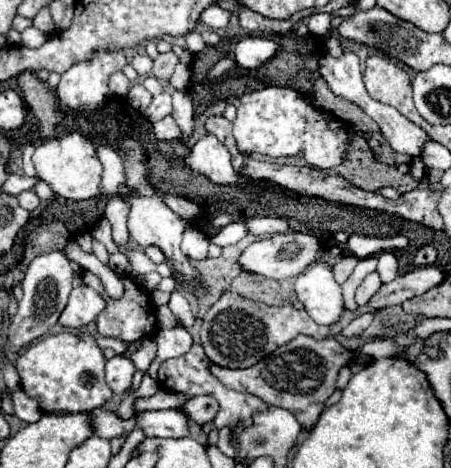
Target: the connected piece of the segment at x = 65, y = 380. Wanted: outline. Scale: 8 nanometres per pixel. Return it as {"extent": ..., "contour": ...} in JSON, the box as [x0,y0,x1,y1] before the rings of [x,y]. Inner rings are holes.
{"extent":[16,331,114,413],"contour":[[[62,331],[40,337],[22,349],[16,359],[22,391],[34,399],[44,413],[82,413],[102,407],[114,397],[104,379],[104,353],[92,333]]]}

